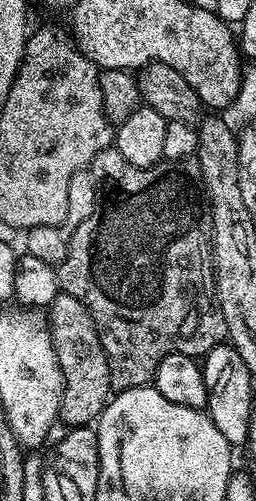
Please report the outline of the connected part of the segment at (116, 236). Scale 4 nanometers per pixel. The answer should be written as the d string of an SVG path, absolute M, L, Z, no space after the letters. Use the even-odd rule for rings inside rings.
M116 147L104 148L99 154L95 154L91 165L91 175L99 182L99 199L97 211L92 212L75 230L75 234L69 243L67 258L63 258L61 264L56 265L57 283L60 291L71 298L79 298L83 306L91 314L91 318L97 327L99 342L105 351L107 366L109 367L109 386L114 393L126 392L129 388L144 388L150 383L159 366L159 362L167 354L178 352L194 358L204 357L206 352L217 347L228 337L227 322L221 313L221 307L217 305L217 289L213 279L213 223L209 213L209 196L205 193L205 184L201 180L201 168L196 159L165 160L155 166L131 166L123 154L119 154Z

